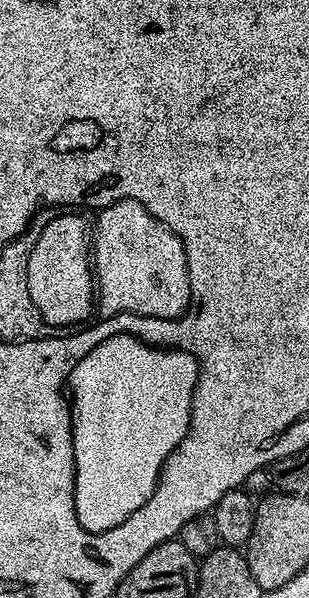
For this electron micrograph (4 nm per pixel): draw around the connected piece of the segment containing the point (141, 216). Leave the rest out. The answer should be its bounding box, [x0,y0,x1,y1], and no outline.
[93,204,189,320]

